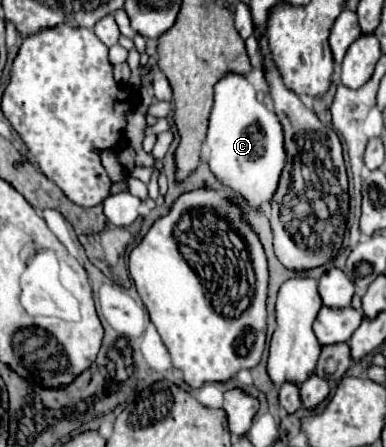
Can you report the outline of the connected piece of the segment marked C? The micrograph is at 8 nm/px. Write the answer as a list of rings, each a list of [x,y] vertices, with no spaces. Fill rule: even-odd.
[[[229,73],[215,85],[215,103],[207,131],[209,169],[215,179],[245,199],[251,207],[269,213],[269,203],[287,165],[281,121],[255,97],[255,87],[243,75]]]

